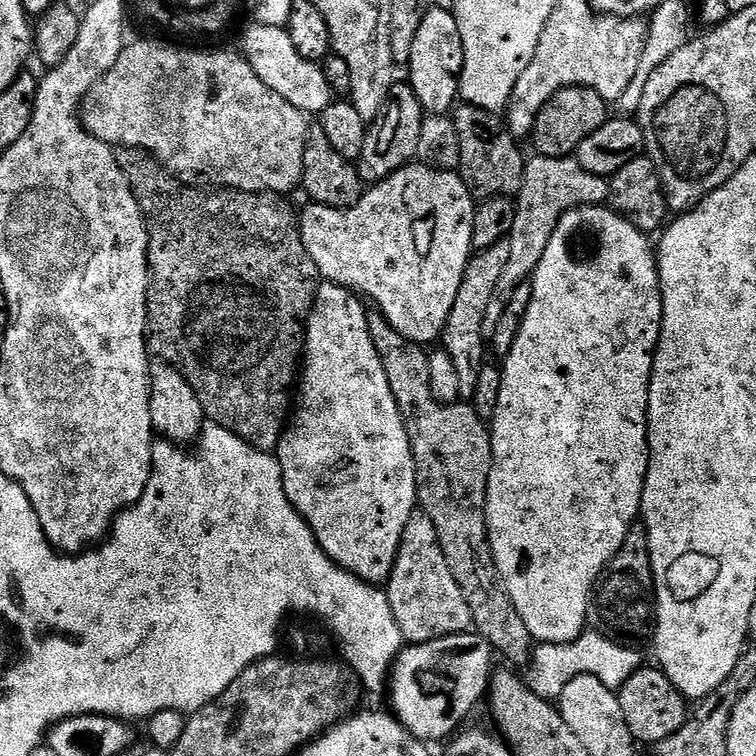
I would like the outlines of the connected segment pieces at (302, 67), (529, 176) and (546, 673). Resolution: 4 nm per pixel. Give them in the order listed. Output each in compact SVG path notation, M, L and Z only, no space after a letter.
M253 23L253 28L248 28L244 32L244 48L242 55L248 64L274 90L274 94L282 94L290 106L294 106L298 111L305 114L312 112L329 111L328 103L332 100L332 88L328 85L328 80L324 77L324 72L319 63L314 60L302 58L298 50L294 50L294 42L290 42L290 34L287 27L268 26Z
M536 154L533 157L533 160L531 157L525 163L520 194L514 200L514 226L507 238L510 242L510 263L506 265L506 270L502 270L498 290L494 290L494 298L490 298L490 306L486 310L484 335L488 338L492 338L499 330L500 323L504 320L504 311L507 310L516 287L523 280L525 283L536 271L538 262L542 262L542 254L546 254L546 246L560 219L576 208L587 209L589 206L603 205L608 198L608 180L603 176L590 174L590 170L582 170L580 163L572 156Z
M595 630L585 631L574 642L569 644L540 644L531 653L530 668L533 668L530 687L543 700L555 701L562 694L562 690L576 676L593 676L604 681L607 688L618 690L641 668L642 660L632 648L623 648L623 643L609 638Z

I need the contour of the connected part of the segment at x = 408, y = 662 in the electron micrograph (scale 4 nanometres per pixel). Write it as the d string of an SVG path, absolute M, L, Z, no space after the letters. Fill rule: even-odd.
M461 634L425 644L408 644L392 665L391 711L415 740L447 741L471 714L472 707L479 700L481 703L490 676L487 671L480 672L480 668L491 669L492 660L492 647L478 634Z

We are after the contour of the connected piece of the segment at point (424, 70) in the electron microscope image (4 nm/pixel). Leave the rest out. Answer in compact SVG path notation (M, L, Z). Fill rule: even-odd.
M429 7L422 18L422 26L414 34L412 53L406 67L412 77L410 83L425 113L442 116L453 111L460 94L460 75L464 69L462 34L458 30L455 11ZM453 103L453 104L452 104Z

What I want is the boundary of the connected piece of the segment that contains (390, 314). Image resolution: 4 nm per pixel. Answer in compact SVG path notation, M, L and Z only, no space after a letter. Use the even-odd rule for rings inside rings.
M413 162L408 167L397 170L390 178L380 181L379 184L371 185L365 191L364 197L352 208L327 208L324 204L309 203L308 209L305 212L301 211L298 216L302 242L306 246L310 258L314 258L314 266L318 266L321 277L325 281L338 284L341 289L351 290L369 301L372 299L376 303L373 305L387 318L390 326L394 326L394 330L398 334L402 334L402 338L421 346L432 346L444 335L446 318L450 318L454 298L458 298L458 286L462 286L462 274L466 274L468 261L474 255L472 239L474 238L474 214L477 201L472 200L472 192L473 189L465 182L459 171L443 172L437 168L428 168L425 164Z

